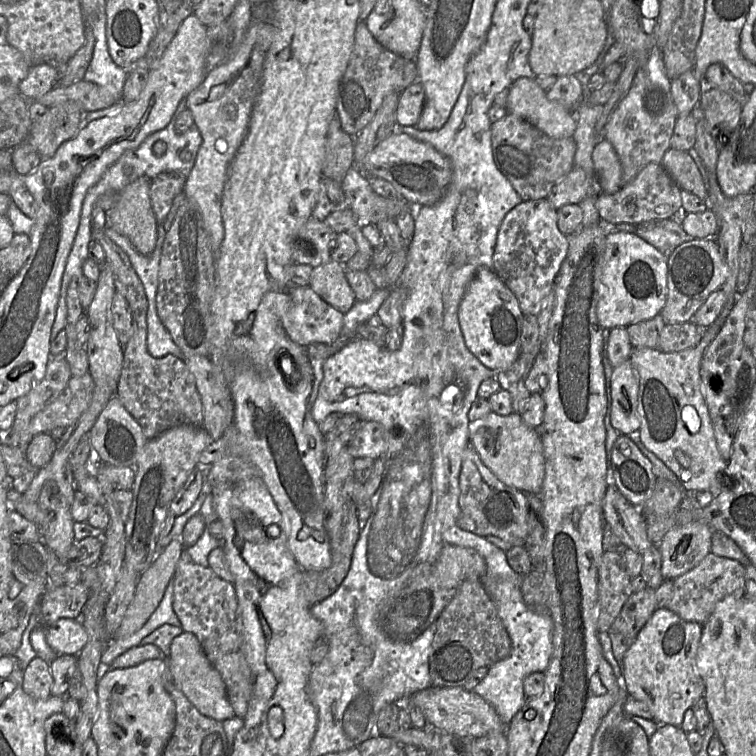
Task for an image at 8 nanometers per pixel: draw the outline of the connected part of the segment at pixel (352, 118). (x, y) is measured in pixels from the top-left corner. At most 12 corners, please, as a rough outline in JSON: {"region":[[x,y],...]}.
{"region":[[359,21],[337,94],[356,137],[387,95],[418,79],[415,59],[384,48]]}

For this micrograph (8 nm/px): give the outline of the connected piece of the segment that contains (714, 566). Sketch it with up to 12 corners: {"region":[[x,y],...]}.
{"region":[[709,553],[673,579],[667,608],[704,626],[728,595],[745,566]]}

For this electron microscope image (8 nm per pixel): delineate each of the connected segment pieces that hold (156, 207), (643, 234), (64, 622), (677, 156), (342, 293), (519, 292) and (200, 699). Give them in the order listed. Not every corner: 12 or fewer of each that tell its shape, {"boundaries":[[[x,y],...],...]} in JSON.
{"boundaries":[[[164,171],[151,181],[150,199],[158,223],[182,193],[186,177]],[[679,219],[638,224],[635,234],[667,257],[695,239]],[[80,618],[45,625],[57,655],[78,655],[88,640]],[[670,147],[661,164],[681,189],[708,200],[688,152]],[[345,267],[312,269],[310,287],[343,314],[357,301]],[[523,200],[499,227],[492,269],[538,316],[568,251],[557,210]],[[195,633],[173,639],[176,684],[201,714],[235,716]]]}

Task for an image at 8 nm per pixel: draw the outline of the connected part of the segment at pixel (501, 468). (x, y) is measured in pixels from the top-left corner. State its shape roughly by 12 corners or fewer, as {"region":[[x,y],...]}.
{"region":[[490,411],[470,442],[507,486],[539,495],[539,430]]}

